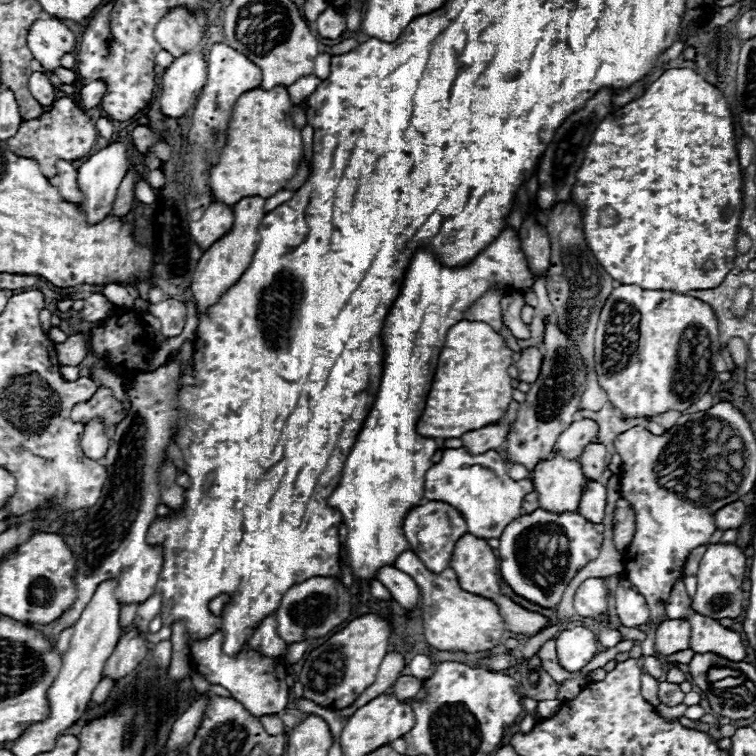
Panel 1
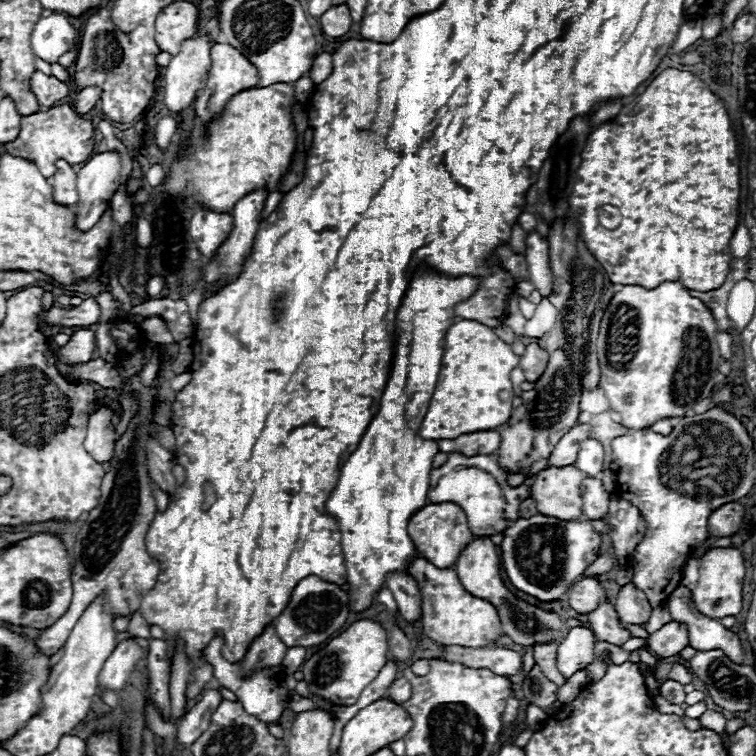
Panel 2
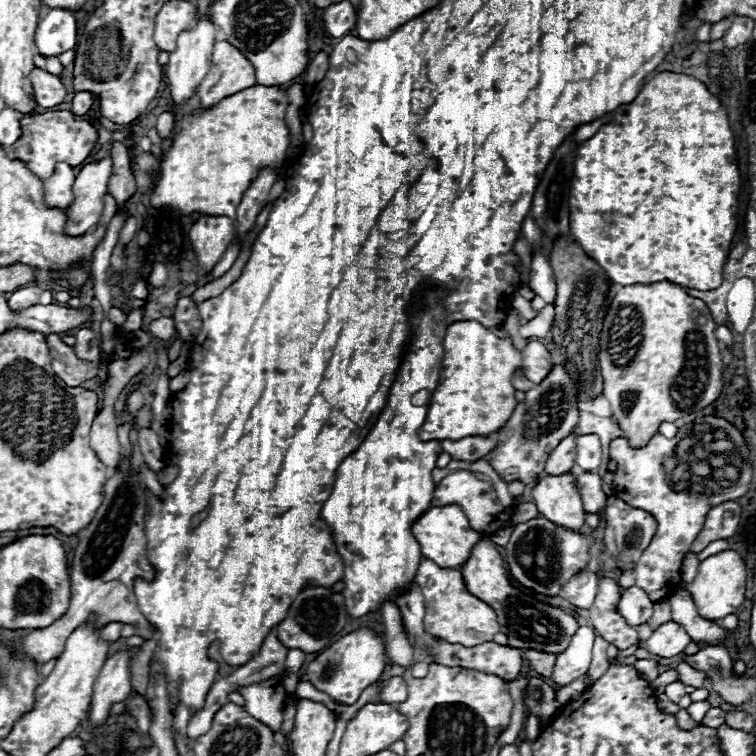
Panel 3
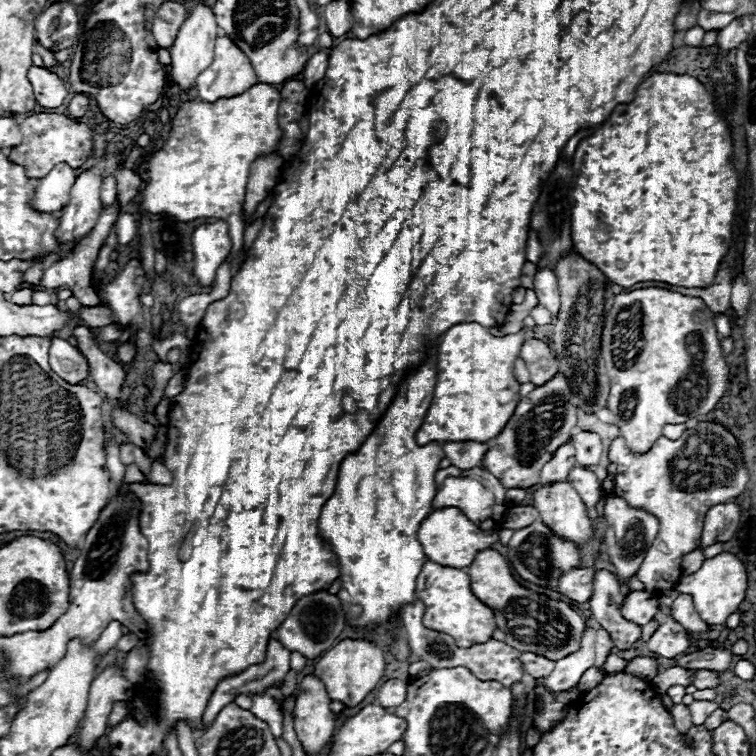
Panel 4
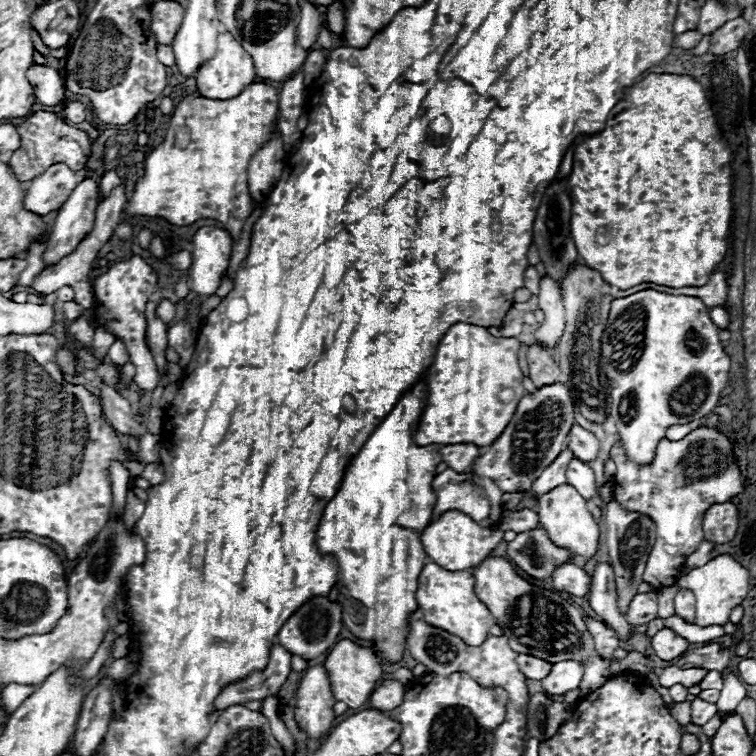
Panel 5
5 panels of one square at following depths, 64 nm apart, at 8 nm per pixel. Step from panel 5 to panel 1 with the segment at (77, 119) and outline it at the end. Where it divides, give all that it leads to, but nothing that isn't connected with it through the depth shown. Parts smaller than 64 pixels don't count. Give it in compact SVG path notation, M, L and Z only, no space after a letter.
M100 80L82 86L82 88L80 88L80 98L78 98L80 108L84 108L84 110L96 108L96 106L102 102L104 94L106 94L106 84L100 82Z

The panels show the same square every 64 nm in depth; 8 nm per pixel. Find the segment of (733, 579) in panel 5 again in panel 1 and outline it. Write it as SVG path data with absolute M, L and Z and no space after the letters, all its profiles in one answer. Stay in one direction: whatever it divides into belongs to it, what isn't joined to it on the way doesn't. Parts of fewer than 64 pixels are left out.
M712 544L700 560L700 570L696 574L698 588L692 596L692 606L698 614L720 620L720 618L736 618L742 612L742 580L746 568L744 552L734 544Z

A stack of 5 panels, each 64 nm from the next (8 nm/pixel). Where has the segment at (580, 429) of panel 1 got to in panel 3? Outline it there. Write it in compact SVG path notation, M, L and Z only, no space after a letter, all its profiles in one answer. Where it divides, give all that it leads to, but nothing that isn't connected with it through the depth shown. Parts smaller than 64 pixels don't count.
M570 434L554 448L554 452L550 454L550 458L546 462L544 476L546 474L558 476L558 474L566 474L572 470L572 466L576 464L576 438L578 438L578 434Z

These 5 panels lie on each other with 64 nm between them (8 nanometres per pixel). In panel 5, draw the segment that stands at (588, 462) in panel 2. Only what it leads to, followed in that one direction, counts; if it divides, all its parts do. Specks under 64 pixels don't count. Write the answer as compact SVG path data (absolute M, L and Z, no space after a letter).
M574 424L574 428L570 428L570 436L568 436L568 448L574 452L574 456L578 460L586 460L592 462L598 456L598 438L584 430L582 426Z

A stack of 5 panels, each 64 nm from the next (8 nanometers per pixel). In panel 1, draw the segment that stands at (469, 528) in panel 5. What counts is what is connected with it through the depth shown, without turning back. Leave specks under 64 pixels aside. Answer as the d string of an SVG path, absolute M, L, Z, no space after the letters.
M426 502L412 508L404 520L404 536L412 552L430 568L432 572L442 572L450 566L450 558L456 542L468 532L464 516L446 502Z

